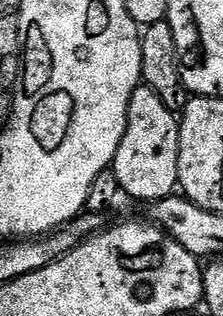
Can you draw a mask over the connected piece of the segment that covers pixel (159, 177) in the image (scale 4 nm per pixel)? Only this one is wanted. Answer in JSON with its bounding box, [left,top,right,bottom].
[111,86,180,202]

